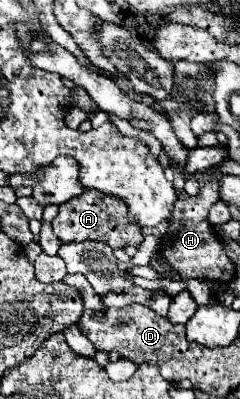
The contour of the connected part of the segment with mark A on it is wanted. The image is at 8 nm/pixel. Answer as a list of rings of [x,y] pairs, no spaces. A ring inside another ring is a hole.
[[[86,190],[82,196],[70,199],[58,206],[58,214],[52,220],[54,234],[62,242],[84,242],[84,240],[98,240],[108,242],[112,248],[126,248],[126,246],[140,246],[144,242],[142,226],[128,218],[128,210],[116,212],[120,208],[112,208],[112,204],[120,204],[120,198],[110,194],[102,194],[98,190]]]

